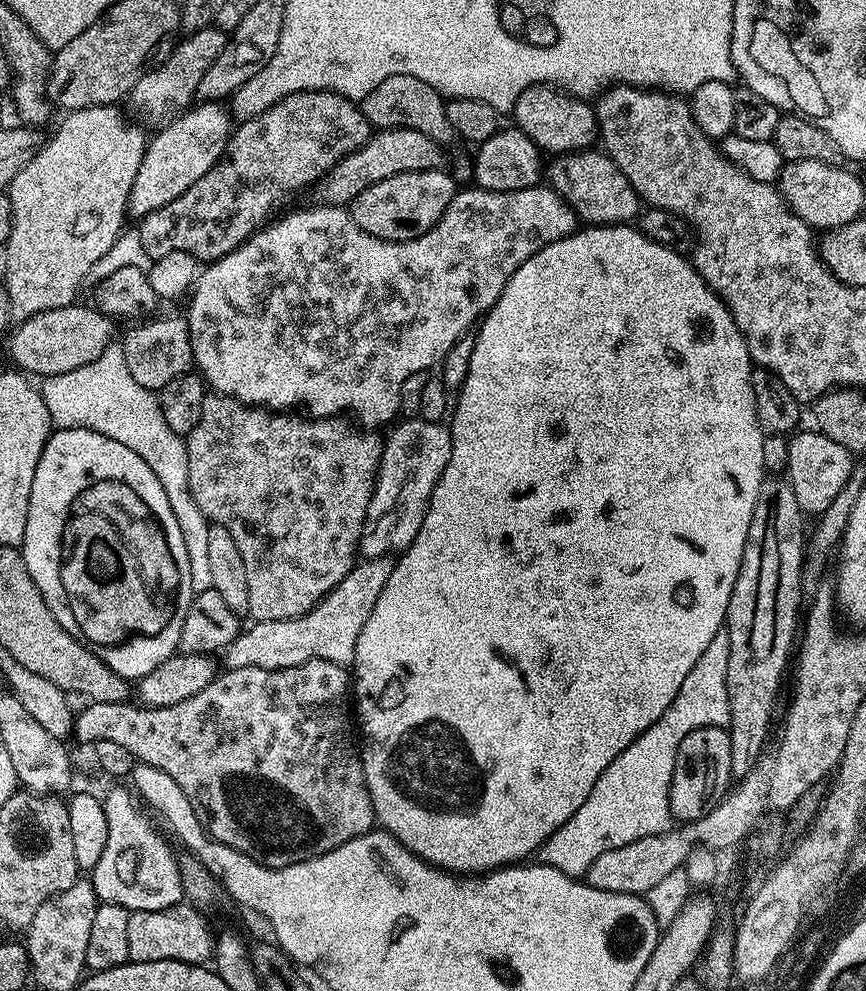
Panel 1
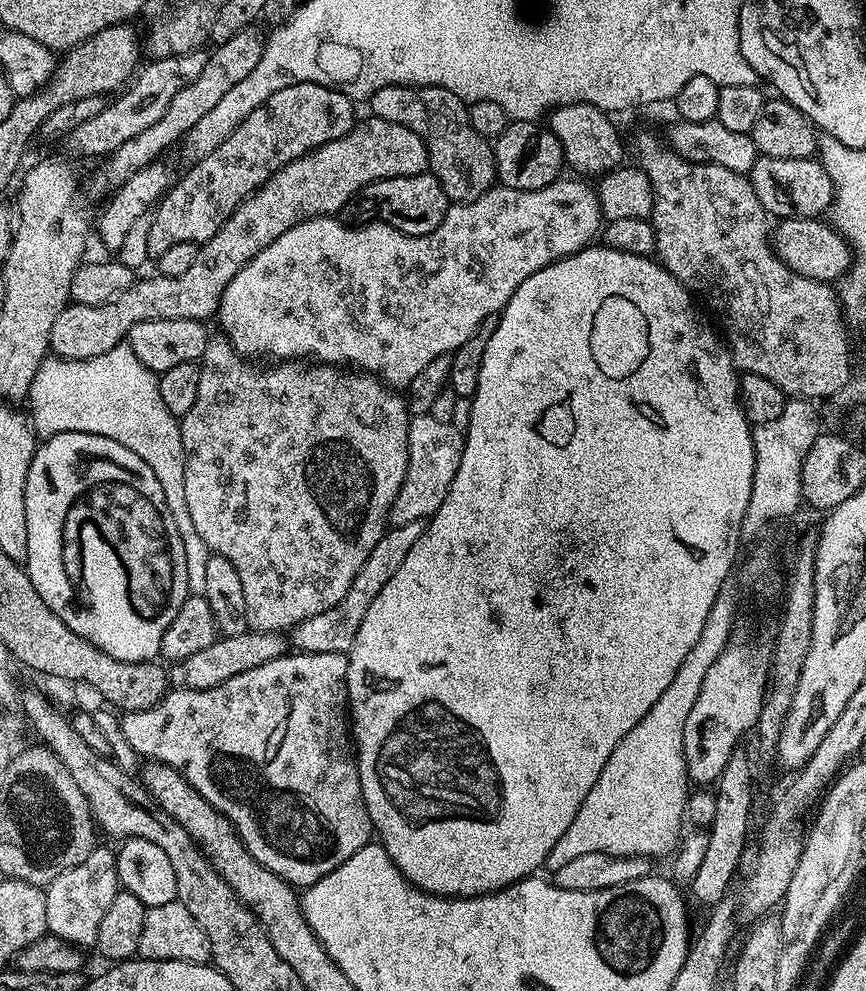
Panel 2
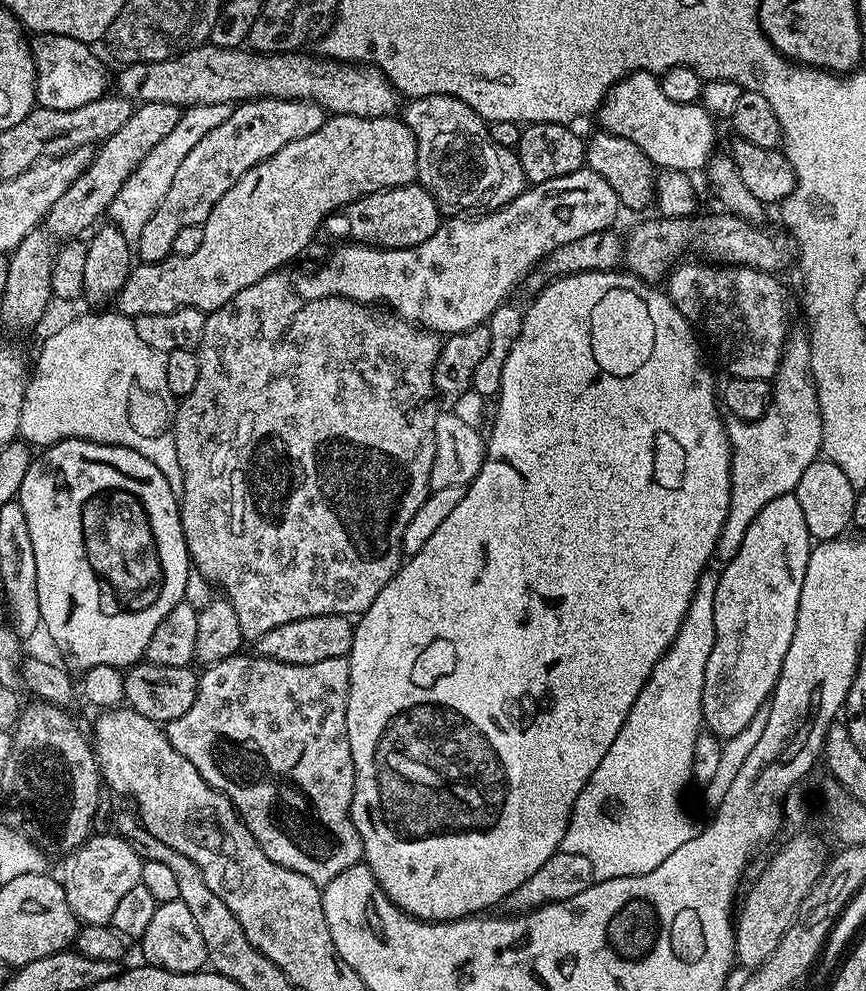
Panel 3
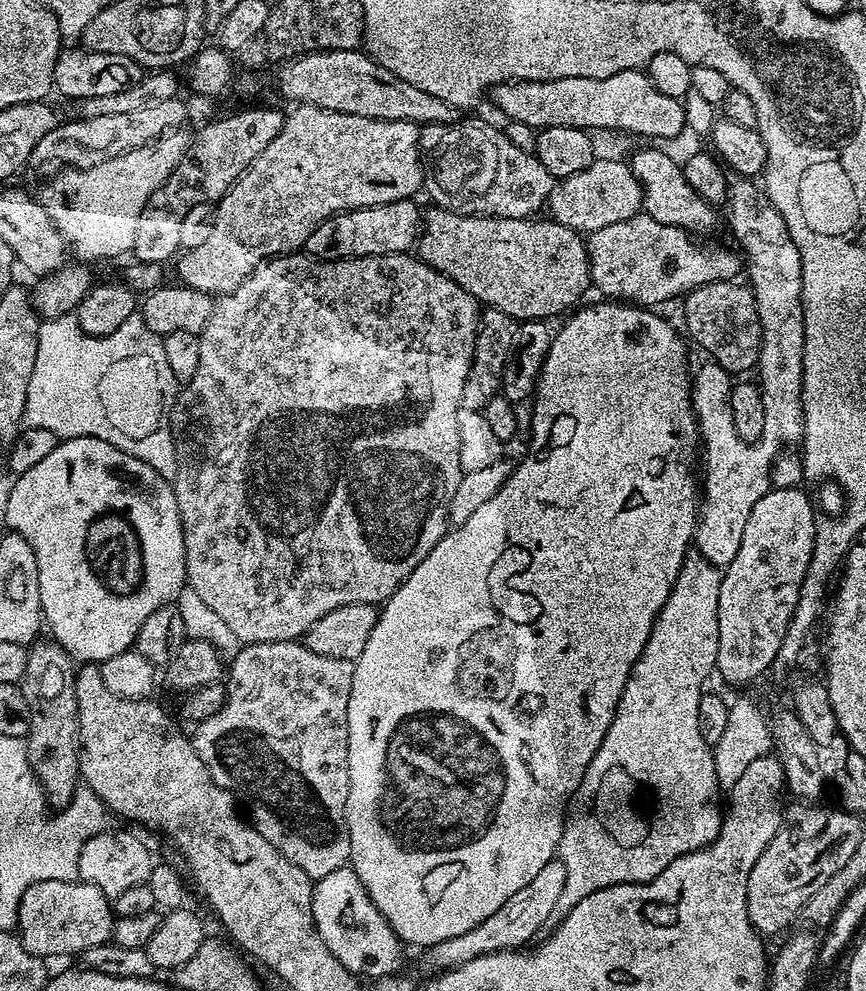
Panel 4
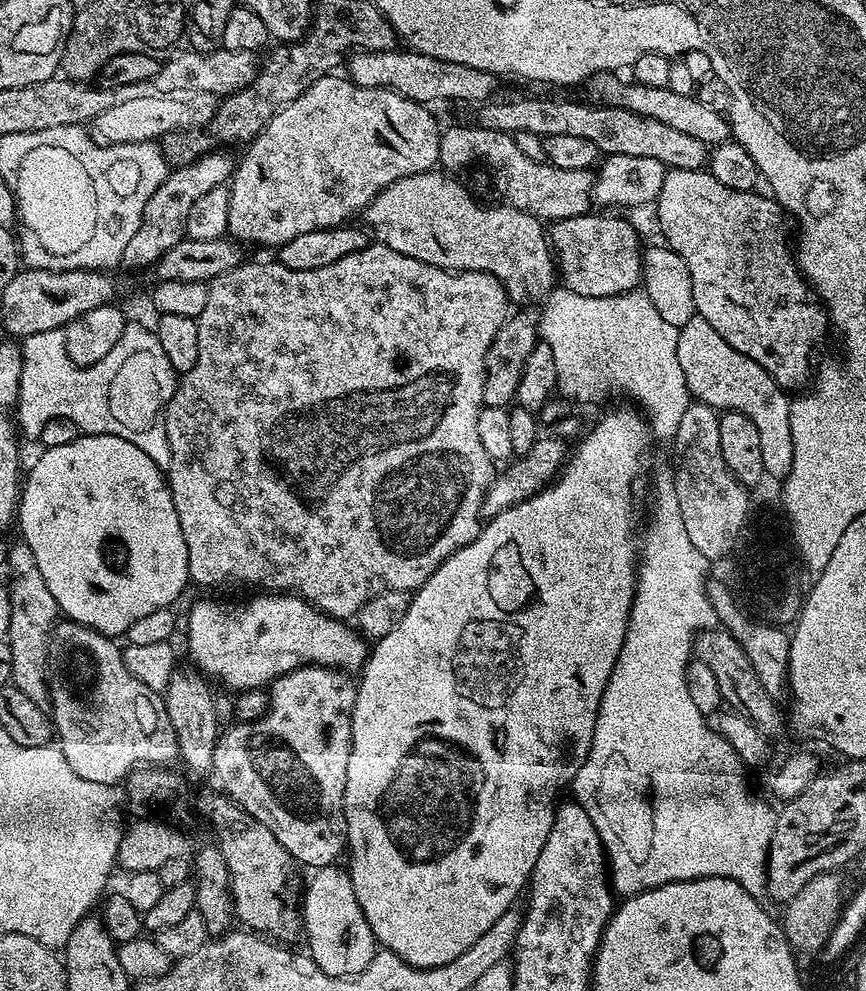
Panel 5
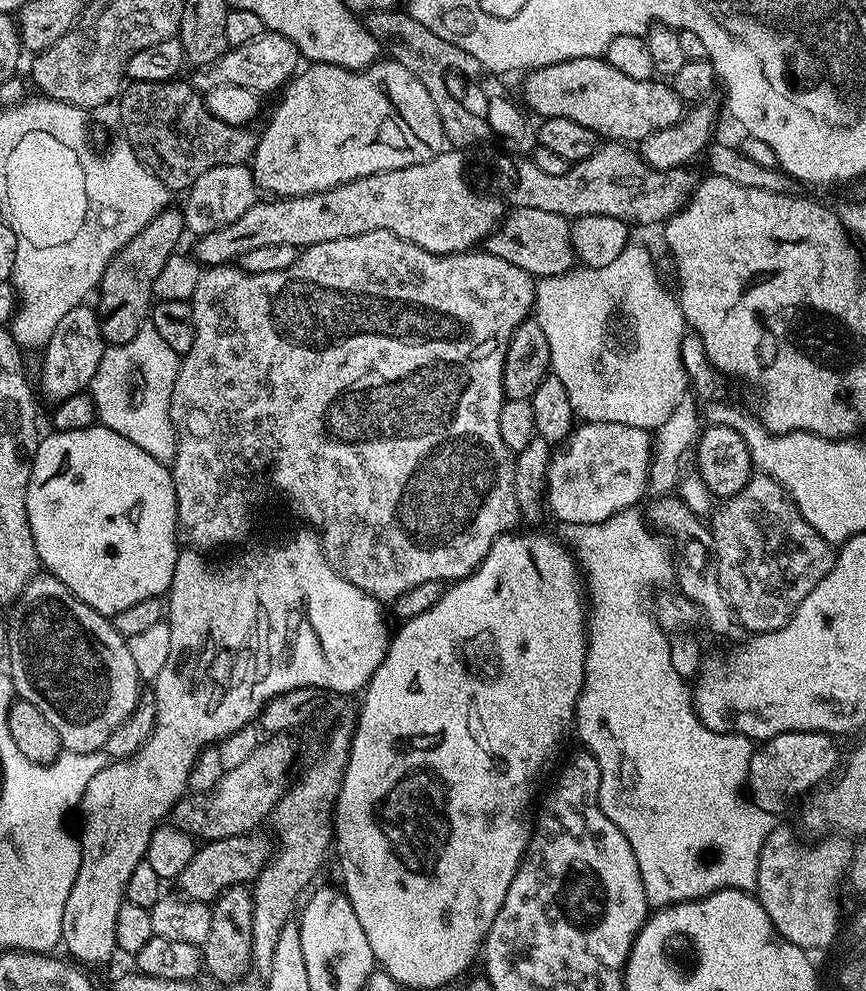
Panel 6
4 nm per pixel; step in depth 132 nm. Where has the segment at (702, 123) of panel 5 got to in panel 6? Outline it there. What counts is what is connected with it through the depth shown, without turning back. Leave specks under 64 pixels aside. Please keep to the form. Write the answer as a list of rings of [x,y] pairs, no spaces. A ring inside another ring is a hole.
[[[598,56],[533,68],[524,78],[523,103],[533,113],[536,111],[537,117],[553,116],[582,122],[582,126],[590,126],[590,130],[608,142],[642,141],[658,130],[666,130],[666,126],[674,126],[686,111],[685,101],[672,89],[671,83],[660,78],[629,78],[622,70],[614,70],[607,59]]]

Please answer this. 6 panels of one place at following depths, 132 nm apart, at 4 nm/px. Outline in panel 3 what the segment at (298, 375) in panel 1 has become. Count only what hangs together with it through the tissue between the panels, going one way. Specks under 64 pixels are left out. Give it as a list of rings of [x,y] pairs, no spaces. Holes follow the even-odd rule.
[[[585,166],[578,169],[574,174],[566,174],[562,178],[550,178],[550,182],[542,182],[541,184],[533,184],[525,187],[522,194],[518,194],[518,198],[514,198],[506,206],[502,206],[496,212],[485,212],[477,215],[475,218],[448,218],[441,223],[439,230],[430,238],[426,238],[426,242],[418,242],[418,246],[410,246],[409,248],[377,248],[370,244],[361,244],[359,242],[344,242],[339,245],[340,248],[321,268],[316,268],[313,272],[305,274],[301,280],[295,281],[296,290],[301,296],[305,296],[308,300],[321,300],[327,296],[340,296],[343,300],[354,300],[357,304],[365,306],[380,306],[376,304],[385,304],[385,309],[391,310],[399,315],[400,319],[415,324],[429,332],[437,334],[451,334],[456,332],[468,331],[471,328],[483,325],[494,314],[494,310],[498,310],[498,306],[505,303],[509,299],[508,296],[524,279],[528,276],[532,264],[536,264],[539,260],[547,261],[556,249],[574,242],[578,238],[582,238],[586,234],[594,234],[603,228],[611,228],[617,222],[616,215],[622,212],[622,205],[618,194],[614,192],[614,186],[610,186],[610,182],[606,182],[606,178],[602,178],[602,174],[592,171],[591,168]]]

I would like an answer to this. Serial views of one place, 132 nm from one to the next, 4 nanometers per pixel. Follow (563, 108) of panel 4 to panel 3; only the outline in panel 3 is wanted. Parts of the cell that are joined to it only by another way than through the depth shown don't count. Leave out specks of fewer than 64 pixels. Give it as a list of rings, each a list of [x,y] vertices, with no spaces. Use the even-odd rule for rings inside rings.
[[[632,72],[624,76],[604,96],[598,109],[599,127],[605,132],[626,138],[650,158],[657,169],[686,172],[707,169],[716,148],[717,121],[700,103],[670,102],[662,94],[659,79],[651,72]]]

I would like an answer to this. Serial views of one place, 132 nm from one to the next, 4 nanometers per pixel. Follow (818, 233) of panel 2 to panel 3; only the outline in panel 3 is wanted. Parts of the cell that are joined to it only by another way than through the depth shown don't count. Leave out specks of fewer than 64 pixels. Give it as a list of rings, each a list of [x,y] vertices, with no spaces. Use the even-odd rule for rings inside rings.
[[[719,214],[720,216],[693,215],[691,218],[655,218],[656,220],[644,220],[629,235],[626,240],[626,268],[632,275],[649,282],[660,282],[672,271],[678,258],[687,250],[690,244],[694,244],[701,252],[703,259],[708,262],[739,266],[742,268],[756,268],[760,272],[781,274],[792,264],[792,252],[794,253],[794,241],[787,231],[771,232],[770,229],[760,229],[759,223],[743,220],[740,216],[731,214]]]

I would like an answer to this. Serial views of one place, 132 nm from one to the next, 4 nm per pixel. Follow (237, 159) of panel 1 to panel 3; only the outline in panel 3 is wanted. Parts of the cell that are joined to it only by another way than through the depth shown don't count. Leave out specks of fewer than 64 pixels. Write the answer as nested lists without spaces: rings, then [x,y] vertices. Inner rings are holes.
[[[250,100],[240,102],[233,107],[230,118],[222,122],[222,126],[214,126],[206,138],[198,141],[198,146],[182,158],[182,166],[174,173],[174,182],[170,182],[170,190],[166,190],[166,198],[150,214],[150,222],[142,229],[134,252],[143,263],[157,264],[172,255],[174,238],[178,230],[195,224],[203,225],[204,219],[218,206],[218,198],[246,174],[258,162],[278,154],[282,146],[294,142],[298,138],[306,138],[306,134],[314,134],[318,126],[322,126],[326,113],[320,105],[312,100]]]

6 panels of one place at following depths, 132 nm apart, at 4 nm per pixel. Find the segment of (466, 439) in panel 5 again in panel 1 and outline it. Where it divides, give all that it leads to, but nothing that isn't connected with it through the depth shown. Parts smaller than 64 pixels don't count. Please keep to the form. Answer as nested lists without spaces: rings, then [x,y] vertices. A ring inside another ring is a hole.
[[[219,394],[205,395],[202,402],[202,418],[198,418],[198,426],[194,426],[194,430],[186,437],[188,446],[188,461],[190,462],[190,494],[194,494],[194,502],[198,502],[198,510],[202,510],[202,514],[209,522],[218,526],[226,526],[226,530],[230,530],[230,538],[234,538],[234,543],[238,546],[238,551],[242,553],[242,562],[246,562],[246,582],[250,585],[250,606],[248,607],[247,615],[253,616],[253,621],[259,622],[278,622],[279,620],[289,620],[290,618],[298,618],[302,614],[306,614],[315,606],[326,594],[330,594],[330,590],[334,590],[334,586],[338,586],[338,582],[342,582],[342,578],[346,578],[346,574],[350,574],[353,564],[358,560],[358,549],[360,546],[360,535],[364,529],[364,519],[368,513],[370,506],[370,498],[372,490],[376,487],[376,474],[380,471],[380,459],[384,457],[385,441],[380,440],[375,431],[361,430],[359,427],[347,424],[347,419],[344,418],[309,418],[307,415],[299,414],[300,416],[292,416],[296,414],[285,414],[280,410],[269,410],[251,404],[244,404],[241,400],[235,400],[232,396],[222,396]]]

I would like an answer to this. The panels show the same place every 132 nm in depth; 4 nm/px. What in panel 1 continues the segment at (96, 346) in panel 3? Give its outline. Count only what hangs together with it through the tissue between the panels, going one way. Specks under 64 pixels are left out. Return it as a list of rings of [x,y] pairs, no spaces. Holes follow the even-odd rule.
[[[123,343],[109,344],[102,354],[98,354],[98,358],[94,358],[94,362],[86,362],[86,366],[78,366],[78,370],[47,377],[39,389],[57,429],[85,428],[106,438],[114,438],[114,442],[122,442],[126,450],[134,450],[134,454],[138,454],[138,458],[142,458],[142,462],[154,470],[154,478],[158,478],[158,482],[162,482],[162,490],[166,490],[178,530],[182,530],[182,542],[186,542],[186,558],[190,558],[192,565],[193,589],[212,587],[208,566],[210,522],[202,510],[198,510],[194,494],[190,494],[190,462],[185,437],[170,430],[166,417],[162,415],[159,395],[153,389],[138,386],[130,370],[126,370]]]

